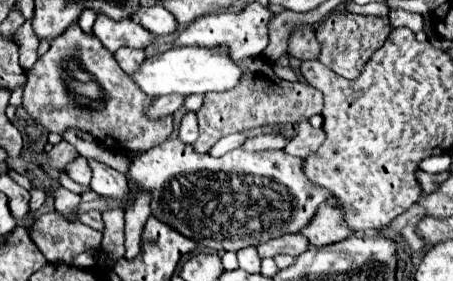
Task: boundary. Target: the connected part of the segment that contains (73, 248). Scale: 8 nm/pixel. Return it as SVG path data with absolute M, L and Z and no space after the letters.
M51 211L35 221L31 239L39 245L49 263L71 265L79 253L101 247L103 233L81 223L69 223L67 219L61 219L57 211Z

